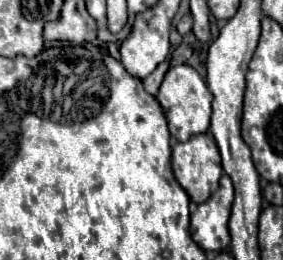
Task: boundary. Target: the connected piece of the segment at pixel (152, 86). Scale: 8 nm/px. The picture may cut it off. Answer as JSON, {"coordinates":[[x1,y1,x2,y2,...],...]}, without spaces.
{"coordinates":[[167,57,163,63,159,63,159,65,157,65,157,69,155,69,151,75,147,75,147,77,143,79,143,85,145,85,147,93,157,95,159,85,161,85,161,81,163,81,163,77,165,77,167,69,169,69,169,59,171,59,171,57]]}

